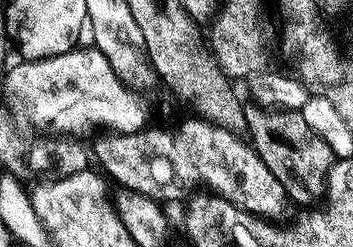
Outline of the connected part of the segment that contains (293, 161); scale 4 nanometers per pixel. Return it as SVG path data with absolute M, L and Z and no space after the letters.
M251 102L245 107L245 122L247 123L246 135L249 137L251 147L261 158L261 162L265 162L265 166L269 166L269 171L276 176L277 182L281 182L281 186L285 186L288 201L295 203L296 200L297 203L303 204L299 206L314 205L326 191L327 171L335 163L336 158L333 150L329 150L329 146L325 146L325 142L321 142L321 138L317 138L317 134L313 134L313 130L309 130L302 111L268 110L266 107L260 107Z

